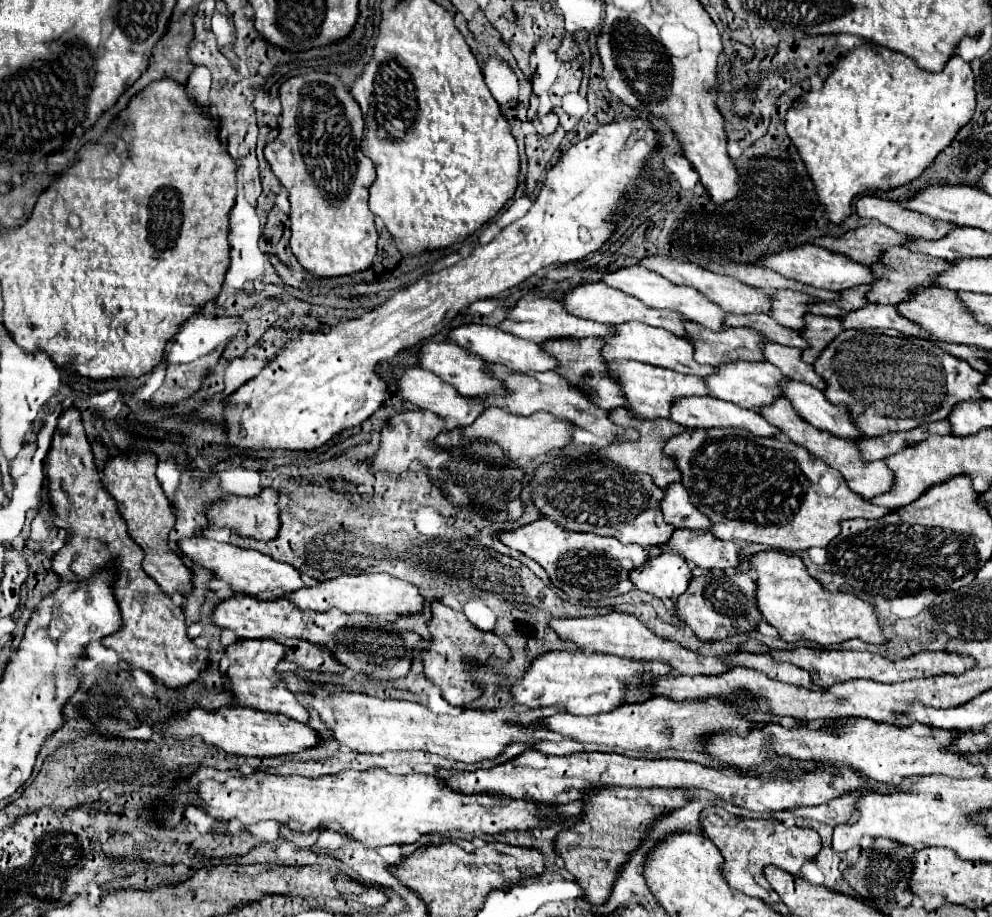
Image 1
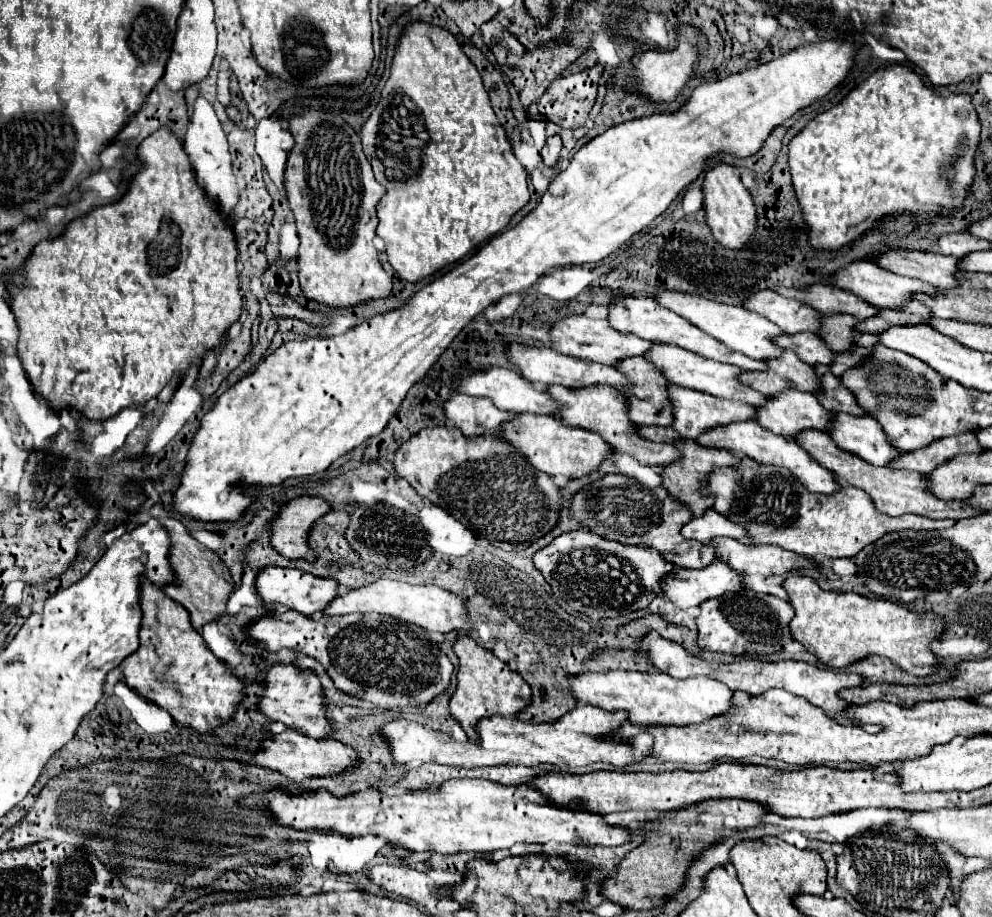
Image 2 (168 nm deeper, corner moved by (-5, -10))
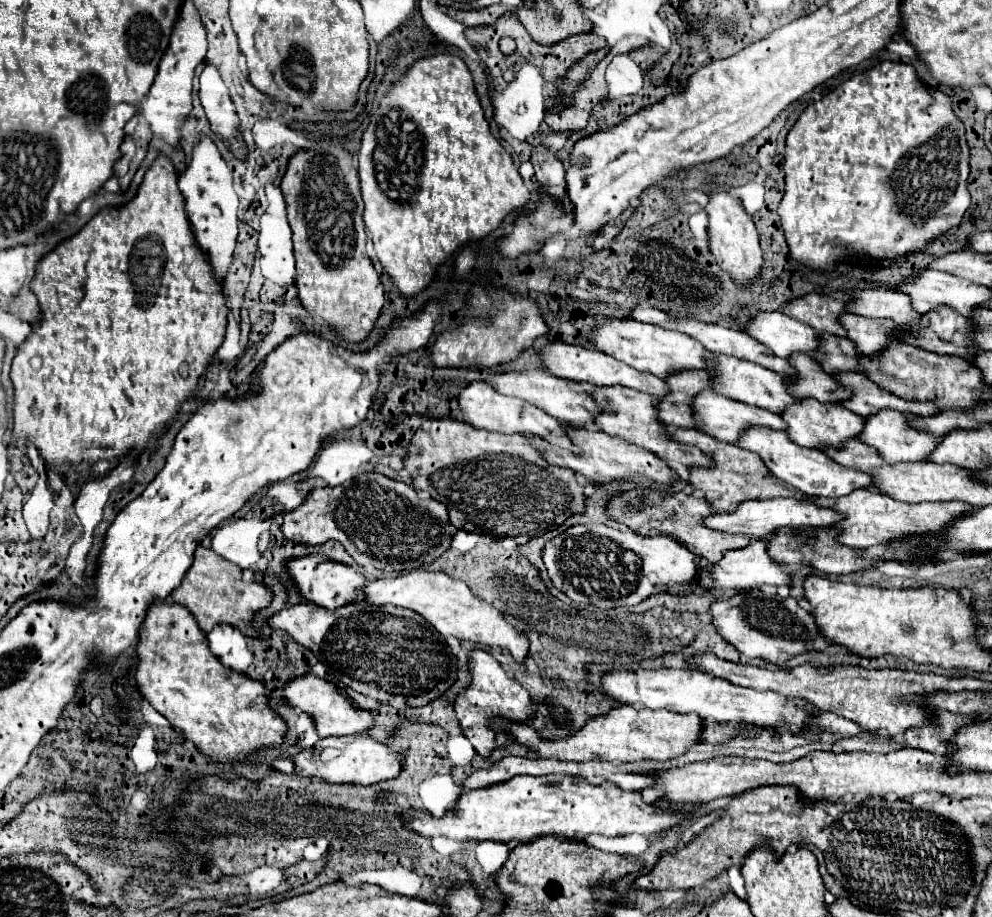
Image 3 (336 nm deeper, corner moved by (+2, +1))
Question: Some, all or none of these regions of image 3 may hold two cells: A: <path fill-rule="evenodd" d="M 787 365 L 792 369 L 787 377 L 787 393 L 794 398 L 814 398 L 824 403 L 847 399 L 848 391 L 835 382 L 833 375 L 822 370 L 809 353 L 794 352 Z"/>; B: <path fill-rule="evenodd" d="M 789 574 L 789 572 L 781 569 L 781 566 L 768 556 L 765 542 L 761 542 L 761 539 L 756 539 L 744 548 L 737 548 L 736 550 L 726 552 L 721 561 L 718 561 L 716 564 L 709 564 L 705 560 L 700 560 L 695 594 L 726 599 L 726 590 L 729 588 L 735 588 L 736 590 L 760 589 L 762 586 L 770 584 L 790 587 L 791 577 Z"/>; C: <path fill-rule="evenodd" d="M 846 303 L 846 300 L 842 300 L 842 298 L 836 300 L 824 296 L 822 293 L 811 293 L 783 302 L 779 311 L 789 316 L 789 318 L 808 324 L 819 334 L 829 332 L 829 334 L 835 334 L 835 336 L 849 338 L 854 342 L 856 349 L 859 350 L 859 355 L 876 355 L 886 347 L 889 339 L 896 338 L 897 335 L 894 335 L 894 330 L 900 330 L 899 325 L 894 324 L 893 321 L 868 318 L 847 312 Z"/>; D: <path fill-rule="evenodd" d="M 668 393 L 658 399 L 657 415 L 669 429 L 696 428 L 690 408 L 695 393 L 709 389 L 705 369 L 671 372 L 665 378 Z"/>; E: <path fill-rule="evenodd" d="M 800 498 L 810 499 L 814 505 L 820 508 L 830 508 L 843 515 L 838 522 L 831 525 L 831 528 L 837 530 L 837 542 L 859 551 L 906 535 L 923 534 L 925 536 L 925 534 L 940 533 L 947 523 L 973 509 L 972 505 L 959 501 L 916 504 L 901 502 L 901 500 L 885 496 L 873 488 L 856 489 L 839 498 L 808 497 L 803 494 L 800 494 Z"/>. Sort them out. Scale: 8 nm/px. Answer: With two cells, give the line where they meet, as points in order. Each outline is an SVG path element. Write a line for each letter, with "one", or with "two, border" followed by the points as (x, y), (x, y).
A: one
B: one
C: two, border (845, 312), (837, 318), (837, 321), (846, 336)
D: one
E: one

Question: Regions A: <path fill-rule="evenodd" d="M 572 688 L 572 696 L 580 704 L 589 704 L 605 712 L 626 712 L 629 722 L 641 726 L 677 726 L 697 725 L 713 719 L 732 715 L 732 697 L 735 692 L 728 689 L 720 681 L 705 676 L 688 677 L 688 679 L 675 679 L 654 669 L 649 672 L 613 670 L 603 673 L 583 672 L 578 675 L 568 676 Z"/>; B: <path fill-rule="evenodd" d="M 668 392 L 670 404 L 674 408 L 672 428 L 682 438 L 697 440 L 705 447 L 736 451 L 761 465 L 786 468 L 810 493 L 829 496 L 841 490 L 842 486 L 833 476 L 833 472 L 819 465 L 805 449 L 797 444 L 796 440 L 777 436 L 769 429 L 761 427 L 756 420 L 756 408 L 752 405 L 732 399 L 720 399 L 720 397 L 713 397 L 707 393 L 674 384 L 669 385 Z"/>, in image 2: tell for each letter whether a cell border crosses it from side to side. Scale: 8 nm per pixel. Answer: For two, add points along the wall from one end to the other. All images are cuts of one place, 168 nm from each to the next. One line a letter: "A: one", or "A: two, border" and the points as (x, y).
A: one
B: two, border (755, 420), (741, 420), (715, 426), (703, 432), (695, 439)

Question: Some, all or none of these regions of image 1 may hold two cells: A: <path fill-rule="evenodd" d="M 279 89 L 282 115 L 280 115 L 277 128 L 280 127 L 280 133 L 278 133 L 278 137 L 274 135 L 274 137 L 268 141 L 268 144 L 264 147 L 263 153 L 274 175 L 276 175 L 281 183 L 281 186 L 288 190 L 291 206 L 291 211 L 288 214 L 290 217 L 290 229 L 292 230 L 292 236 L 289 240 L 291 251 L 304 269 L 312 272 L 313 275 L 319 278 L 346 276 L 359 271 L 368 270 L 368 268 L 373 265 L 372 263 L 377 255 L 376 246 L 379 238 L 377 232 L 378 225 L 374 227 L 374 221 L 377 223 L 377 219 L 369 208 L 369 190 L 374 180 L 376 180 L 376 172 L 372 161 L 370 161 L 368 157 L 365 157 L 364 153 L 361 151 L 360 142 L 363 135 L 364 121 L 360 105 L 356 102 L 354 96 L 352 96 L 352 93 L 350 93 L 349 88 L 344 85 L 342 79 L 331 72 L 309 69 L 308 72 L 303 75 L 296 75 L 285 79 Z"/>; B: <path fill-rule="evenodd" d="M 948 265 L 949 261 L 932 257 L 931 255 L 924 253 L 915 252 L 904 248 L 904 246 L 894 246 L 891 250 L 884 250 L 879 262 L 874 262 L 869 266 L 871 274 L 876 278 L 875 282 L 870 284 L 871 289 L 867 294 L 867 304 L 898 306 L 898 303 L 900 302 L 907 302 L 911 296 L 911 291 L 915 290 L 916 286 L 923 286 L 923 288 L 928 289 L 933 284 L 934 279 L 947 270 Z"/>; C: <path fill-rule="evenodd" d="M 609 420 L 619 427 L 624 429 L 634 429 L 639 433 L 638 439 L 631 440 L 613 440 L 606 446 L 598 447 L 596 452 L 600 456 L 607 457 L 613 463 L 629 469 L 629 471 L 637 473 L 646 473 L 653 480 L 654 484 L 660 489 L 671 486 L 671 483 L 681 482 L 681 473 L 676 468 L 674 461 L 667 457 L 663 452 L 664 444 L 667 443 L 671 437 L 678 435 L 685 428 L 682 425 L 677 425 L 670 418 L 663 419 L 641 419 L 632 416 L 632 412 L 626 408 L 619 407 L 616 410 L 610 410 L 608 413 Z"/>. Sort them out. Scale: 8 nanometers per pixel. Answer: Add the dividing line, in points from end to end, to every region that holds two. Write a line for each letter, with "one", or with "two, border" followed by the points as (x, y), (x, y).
A: one
B: one
C: one

